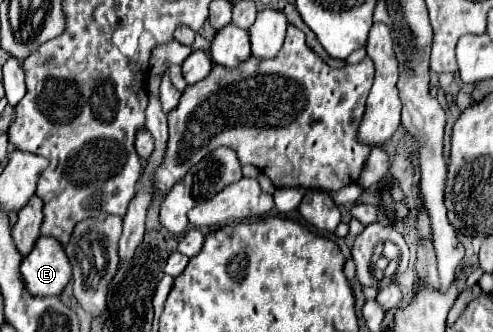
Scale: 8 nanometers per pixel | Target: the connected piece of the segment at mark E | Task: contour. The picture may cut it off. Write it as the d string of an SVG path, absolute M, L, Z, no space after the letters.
M38 237L32 251L20 265L26 289L32 295L50 297L60 295L72 279L70 263L64 247L54 237Z

